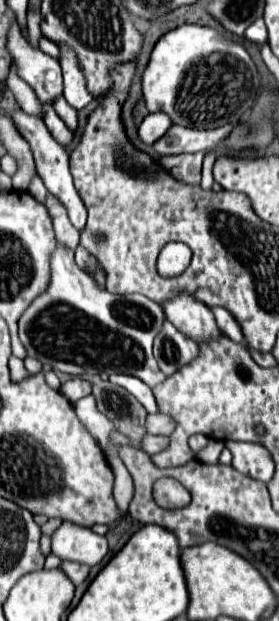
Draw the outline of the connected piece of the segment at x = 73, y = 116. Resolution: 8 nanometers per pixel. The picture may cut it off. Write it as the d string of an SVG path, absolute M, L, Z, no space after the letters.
M59 96L59 98L53 102L53 108L55 108L57 116L61 116L71 130L77 128L77 110L73 110L63 96Z

